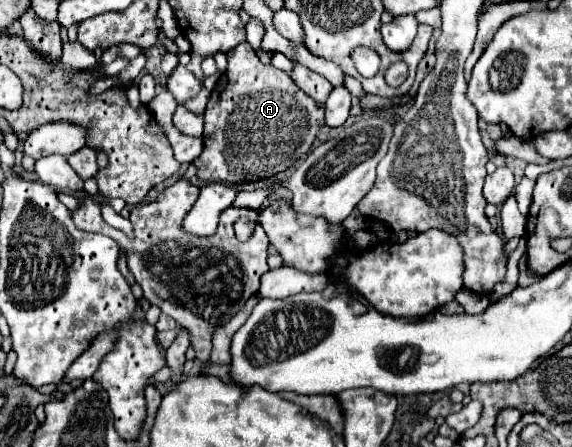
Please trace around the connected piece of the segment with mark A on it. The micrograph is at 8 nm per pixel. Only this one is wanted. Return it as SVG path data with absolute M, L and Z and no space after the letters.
M244 43L228 53L228 67L218 79L204 113L204 151L194 161L200 181L250 183L278 175L302 159L320 127L324 127L324 105L304 95L290 77L264 65L256 51Z

